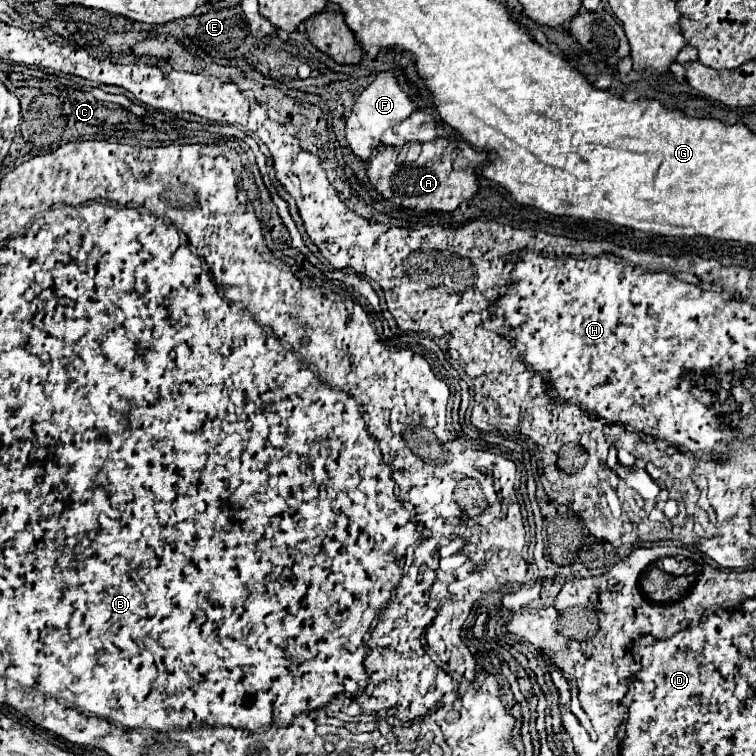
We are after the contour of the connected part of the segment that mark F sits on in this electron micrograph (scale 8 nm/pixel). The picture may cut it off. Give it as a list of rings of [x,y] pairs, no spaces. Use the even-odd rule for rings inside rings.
[[[380,72],[376,74],[376,80],[358,96],[356,104],[352,106],[352,112],[346,120],[346,140],[348,140],[348,148],[350,152],[358,158],[358,160],[366,160],[366,156],[370,156],[372,146],[380,144],[380,136],[386,128],[400,124],[402,120],[406,120],[412,112],[416,110],[416,104],[400,90],[396,78],[392,72]]]

